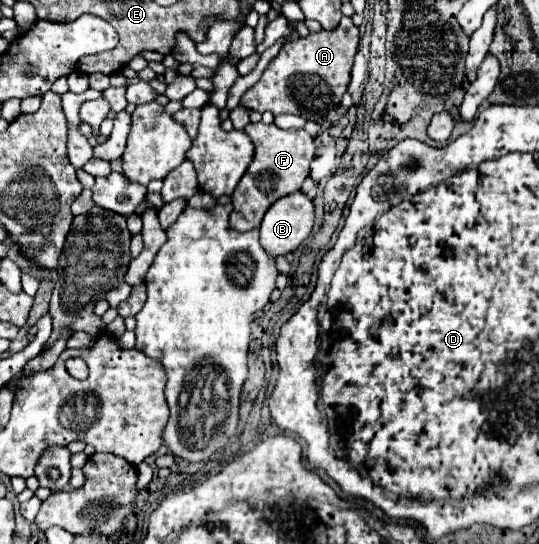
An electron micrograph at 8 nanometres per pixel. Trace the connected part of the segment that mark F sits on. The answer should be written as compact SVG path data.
M249 123L245 127L245 133L251 137L255 145L255 157L245 171L245 177L241 177L241 185L233 191L233 213L231 213L231 227L237 231L251 231L257 229L265 211L281 197L291 195L301 189L305 177L309 175L309 163L315 157L317 141L311 137L305 129L279 129L275 123L265 125Z

